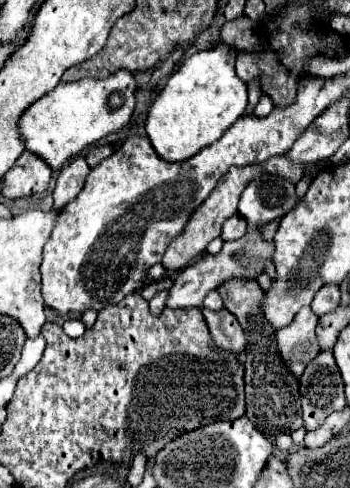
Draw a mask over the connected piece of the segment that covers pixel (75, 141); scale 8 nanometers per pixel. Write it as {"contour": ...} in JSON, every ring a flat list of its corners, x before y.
{"contour":[[116,71,108,79,60,81,54,91,32,103,20,117,26,149,42,157,52,169,64,167,74,155,102,137,122,129,136,107,136,79,130,71]]}

